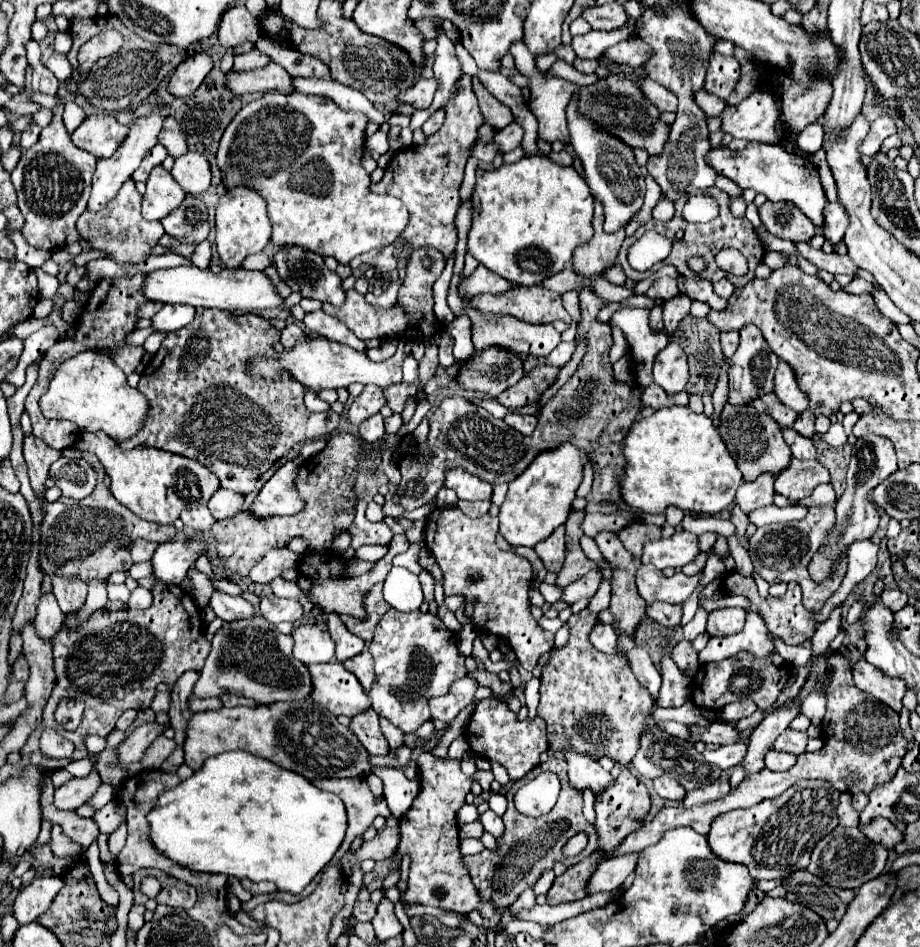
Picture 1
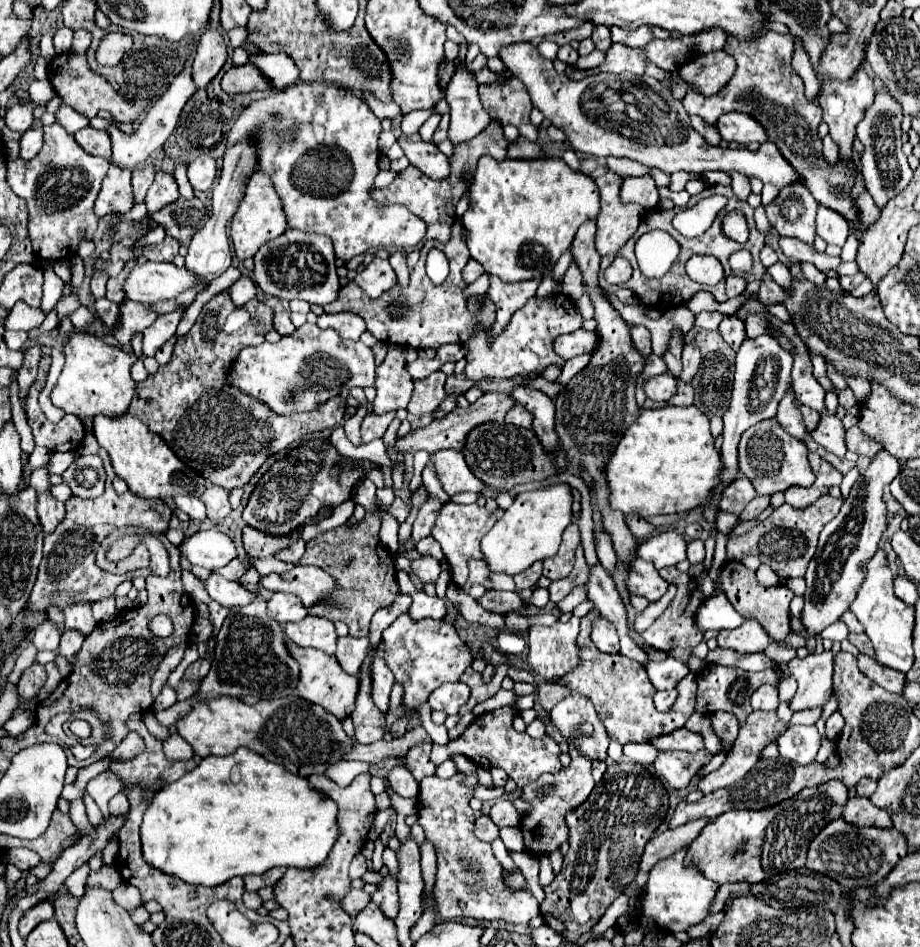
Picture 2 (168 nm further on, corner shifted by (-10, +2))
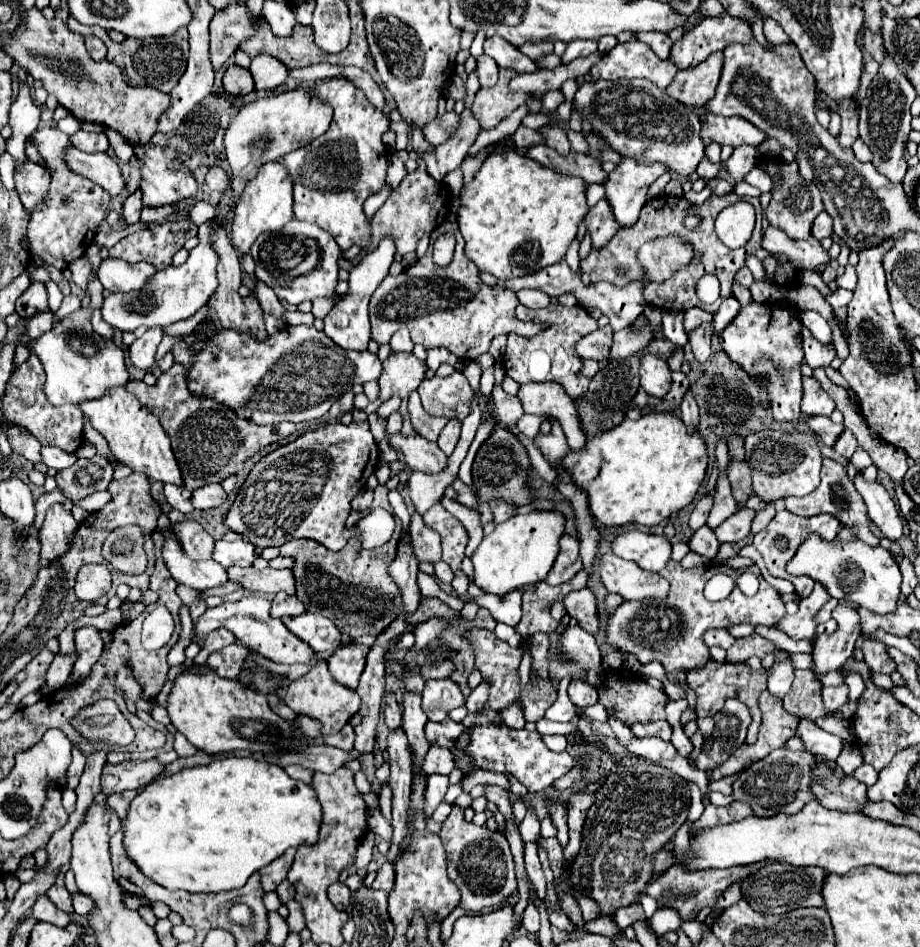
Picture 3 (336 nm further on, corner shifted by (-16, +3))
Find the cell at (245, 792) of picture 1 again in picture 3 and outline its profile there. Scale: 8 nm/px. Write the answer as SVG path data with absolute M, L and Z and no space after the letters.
M226 757L150 783L130 803L122 829L126 851L146 877L166 889L218 893L240 889L252 873L270 865L286 849L314 845L320 837L320 821L322 805L310 785L292 779L280 765L254 757Z

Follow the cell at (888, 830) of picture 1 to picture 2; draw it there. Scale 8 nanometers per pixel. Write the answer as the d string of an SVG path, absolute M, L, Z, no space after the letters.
M852 796L844 804L842 818L854 826L882 826L892 828L892 818L886 810L876 808L868 798L864 796Z

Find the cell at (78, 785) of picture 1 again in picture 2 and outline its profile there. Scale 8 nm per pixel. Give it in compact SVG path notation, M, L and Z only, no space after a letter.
M104 770L102 774L98 774L96 778L92 778L86 786L86 792L96 800L96 804L100 806L103 816L109 816L108 800L112 796L116 796L120 790L124 788L124 782L110 770Z

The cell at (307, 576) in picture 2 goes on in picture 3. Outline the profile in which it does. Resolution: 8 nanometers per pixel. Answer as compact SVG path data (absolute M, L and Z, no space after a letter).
M230 567L228 569L228 579L242 583L244 589L250 591L260 591L260 593L292 593L296 591L294 579L292 579L292 569L254 569L254 567Z

